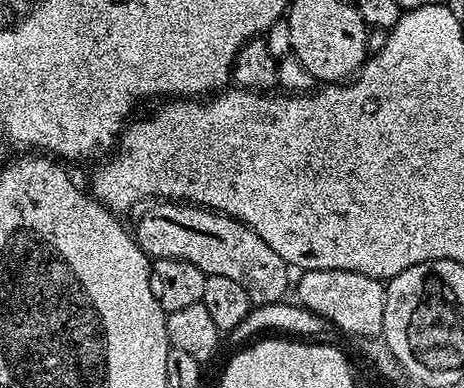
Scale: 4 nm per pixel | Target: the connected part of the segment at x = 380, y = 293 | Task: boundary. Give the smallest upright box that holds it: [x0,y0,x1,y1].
[296,270,386,338]

